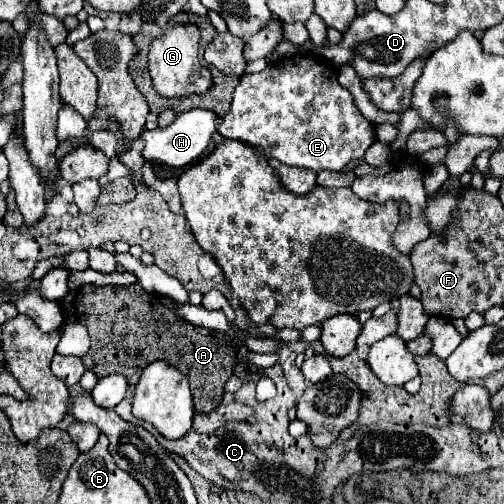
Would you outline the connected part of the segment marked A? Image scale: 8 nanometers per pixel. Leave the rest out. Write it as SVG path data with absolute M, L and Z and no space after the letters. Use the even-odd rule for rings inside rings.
M86 284L76 292L74 314L76 320L88 328L92 340L90 352L82 362L98 378L106 374L122 374L128 384L134 386L148 364L164 360L174 364L174 368L188 378L194 392L196 412L212 412L222 402L224 386L234 372L234 346L220 342L214 336L214 330L194 326L174 310L162 306L158 294L146 292L140 284Z

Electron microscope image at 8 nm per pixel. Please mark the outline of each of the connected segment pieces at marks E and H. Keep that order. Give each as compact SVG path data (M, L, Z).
M294 54L290 58L268 64L262 72L242 76L234 90L230 112L222 118L218 132L224 138L238 138L282 164L310 168L314 172L344 170L352 160L362 158L370 144L376 140L374 124L362 116L354 96L338 82L336 68L304 54Z
M192 108L192 110L186 110L182 114L176 114L176 120L170 122L168 126L164 126L164 128L144 130L140 134L140 138L144 142L142 156L148 162L184 168L184 166L192 164L208 148L214 132L216 132L216 114L210 112L210 110L204 110L204 108Z

